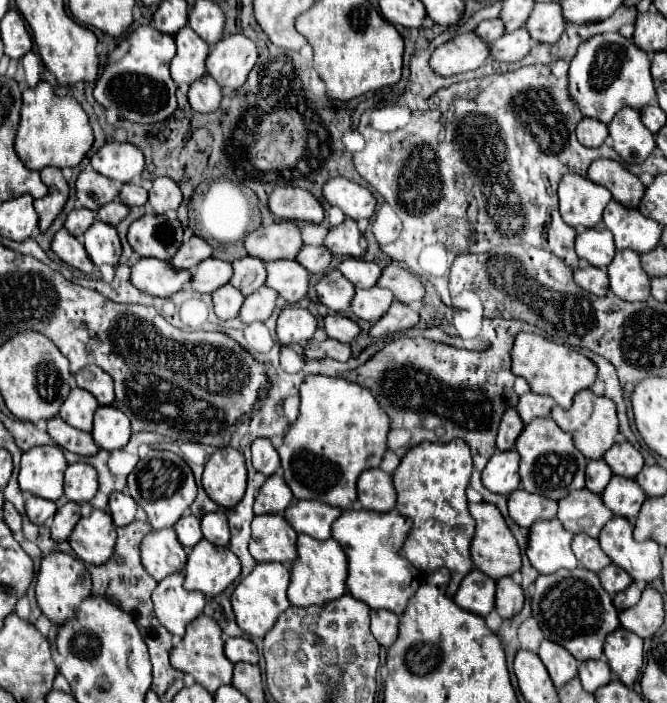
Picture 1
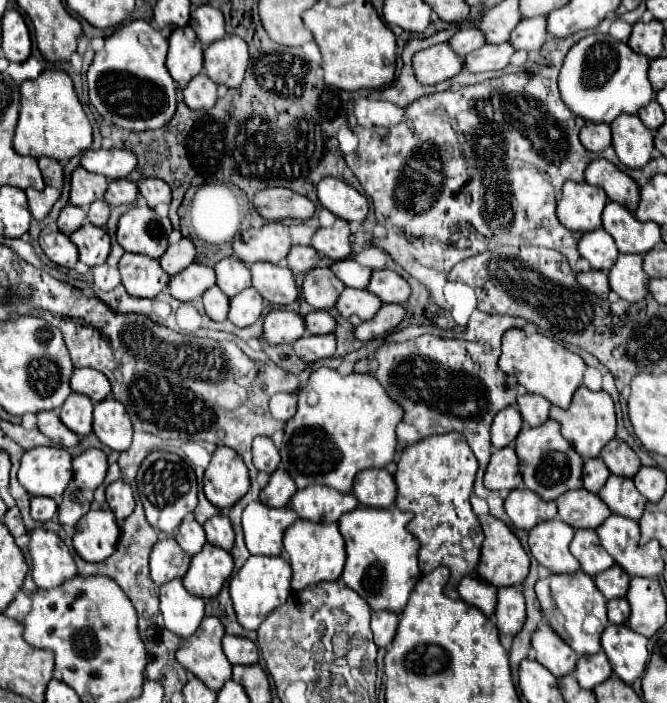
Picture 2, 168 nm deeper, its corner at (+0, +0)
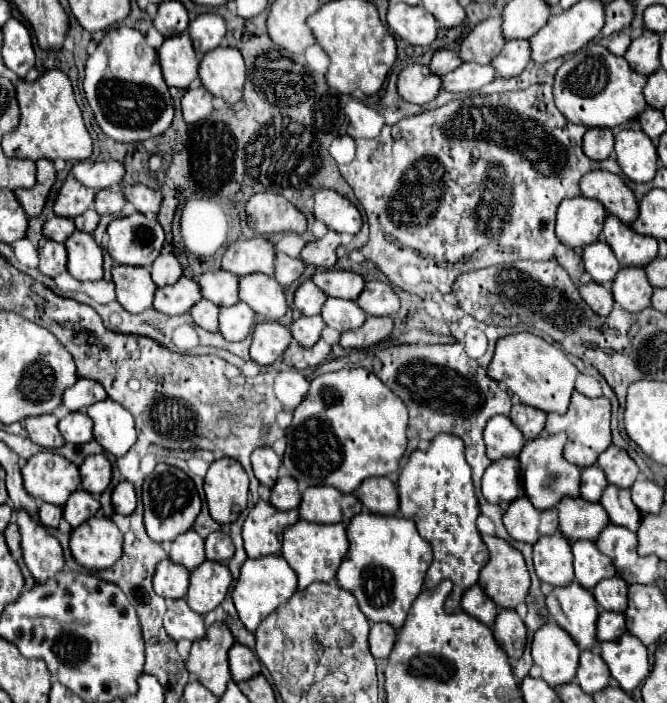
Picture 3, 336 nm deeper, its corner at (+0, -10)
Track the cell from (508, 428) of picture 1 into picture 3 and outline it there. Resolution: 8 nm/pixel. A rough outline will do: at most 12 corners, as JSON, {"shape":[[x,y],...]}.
{"shape":[[510,417],[484,429],[488,459],[518,457],[526,439]]}

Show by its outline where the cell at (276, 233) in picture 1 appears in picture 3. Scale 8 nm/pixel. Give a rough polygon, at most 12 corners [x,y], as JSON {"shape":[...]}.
{"shape":[[266,237],[232,241],[222,269],[238,277],[274,275]]}

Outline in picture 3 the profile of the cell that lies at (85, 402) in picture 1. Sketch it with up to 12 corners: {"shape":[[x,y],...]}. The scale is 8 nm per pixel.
{"shape":[[84,411],[68,413],[58,429],[66,443],[92,441]]}

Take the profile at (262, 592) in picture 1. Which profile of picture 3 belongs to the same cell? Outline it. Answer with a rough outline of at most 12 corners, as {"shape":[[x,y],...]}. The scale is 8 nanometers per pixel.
{"shape":[[282,555],[246,559],[232,599],[254,633],[298,589]]}

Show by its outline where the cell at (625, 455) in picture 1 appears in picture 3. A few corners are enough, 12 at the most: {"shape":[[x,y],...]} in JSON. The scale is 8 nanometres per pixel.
{"shape":[[612,445],[598,457],[608,483],[632,487],[638,465]]}

